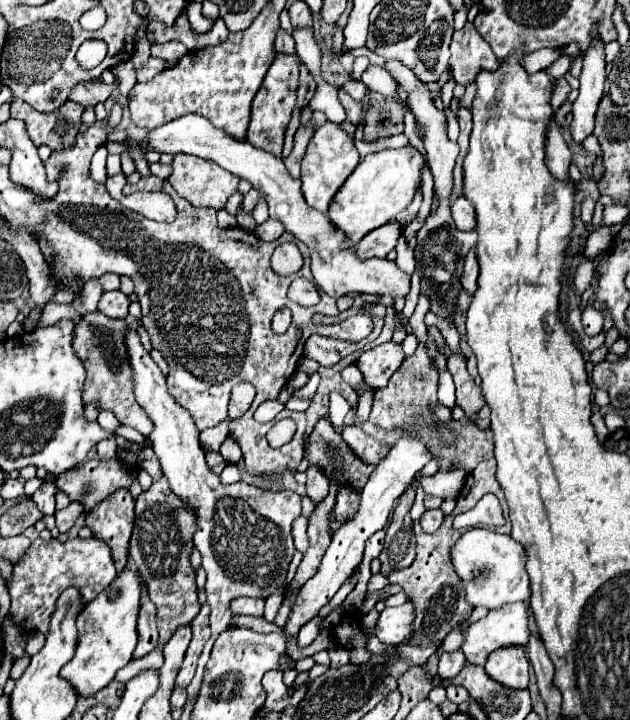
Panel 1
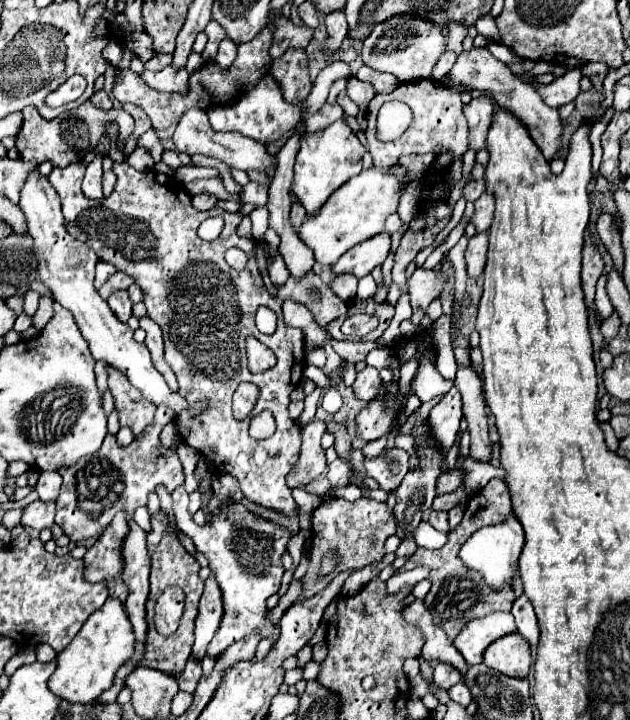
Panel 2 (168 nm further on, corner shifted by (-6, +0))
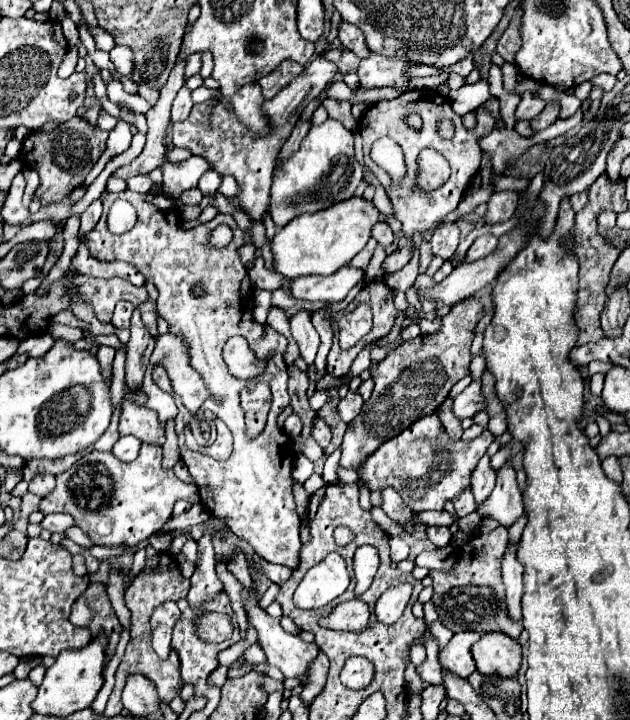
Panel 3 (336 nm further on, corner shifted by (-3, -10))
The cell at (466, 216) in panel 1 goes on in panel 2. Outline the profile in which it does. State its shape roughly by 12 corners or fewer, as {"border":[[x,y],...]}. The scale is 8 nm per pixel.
{"border":[[483,194],[475,204],[471,224],[477,232],[491,226],[495,200]]}

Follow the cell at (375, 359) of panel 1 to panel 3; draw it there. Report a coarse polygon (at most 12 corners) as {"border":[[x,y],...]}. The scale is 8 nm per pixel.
{"border":[[348,392],[338,404],[340,420],[350,422],[360,414],[364,400]]}

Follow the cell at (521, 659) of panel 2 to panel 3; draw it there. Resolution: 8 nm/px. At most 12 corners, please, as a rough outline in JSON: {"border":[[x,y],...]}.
{"border":[[482,634],[470,652],[480,674],[514,676],[520,644]]}

